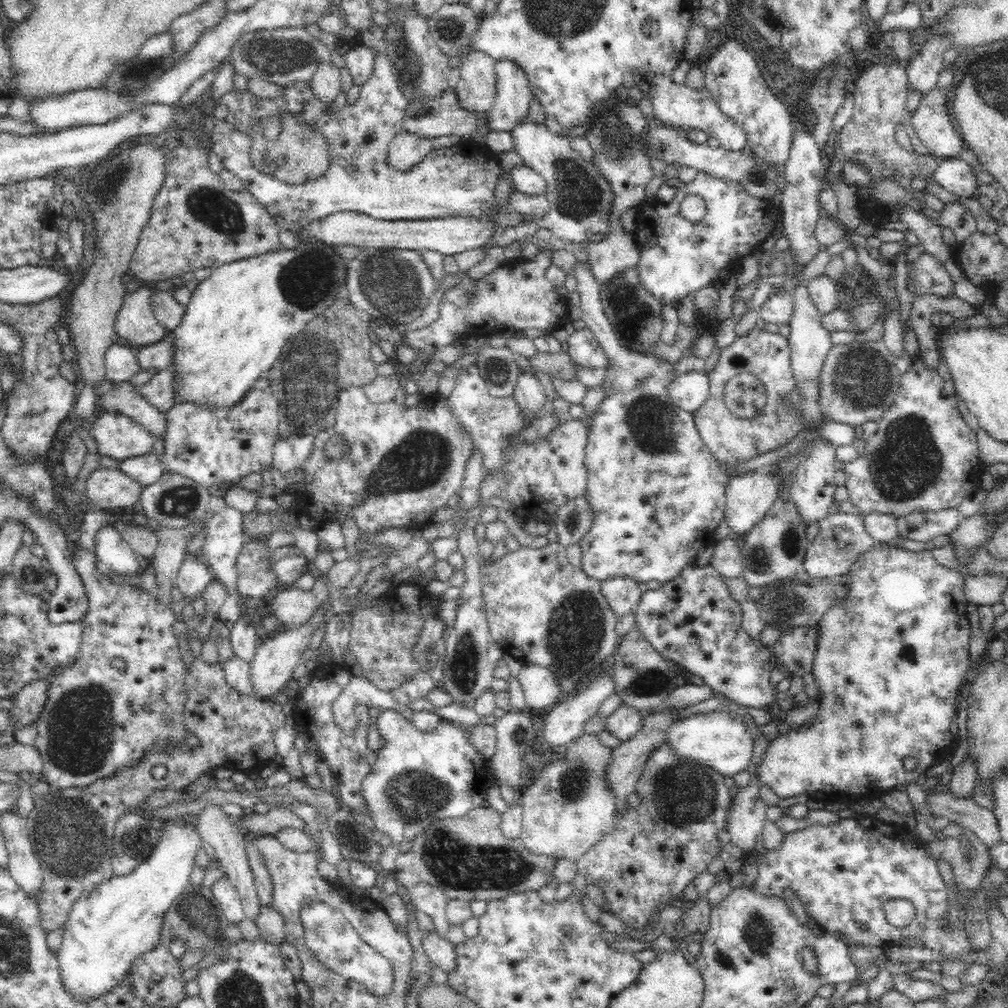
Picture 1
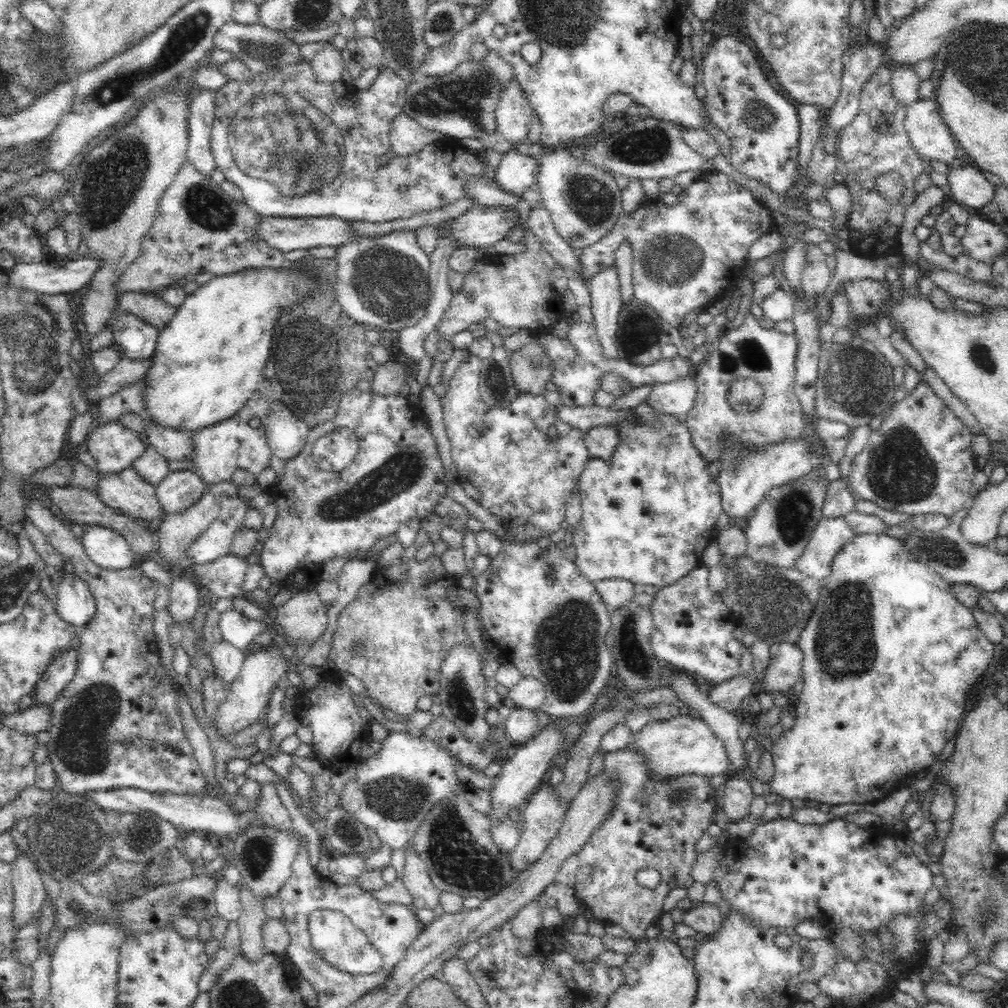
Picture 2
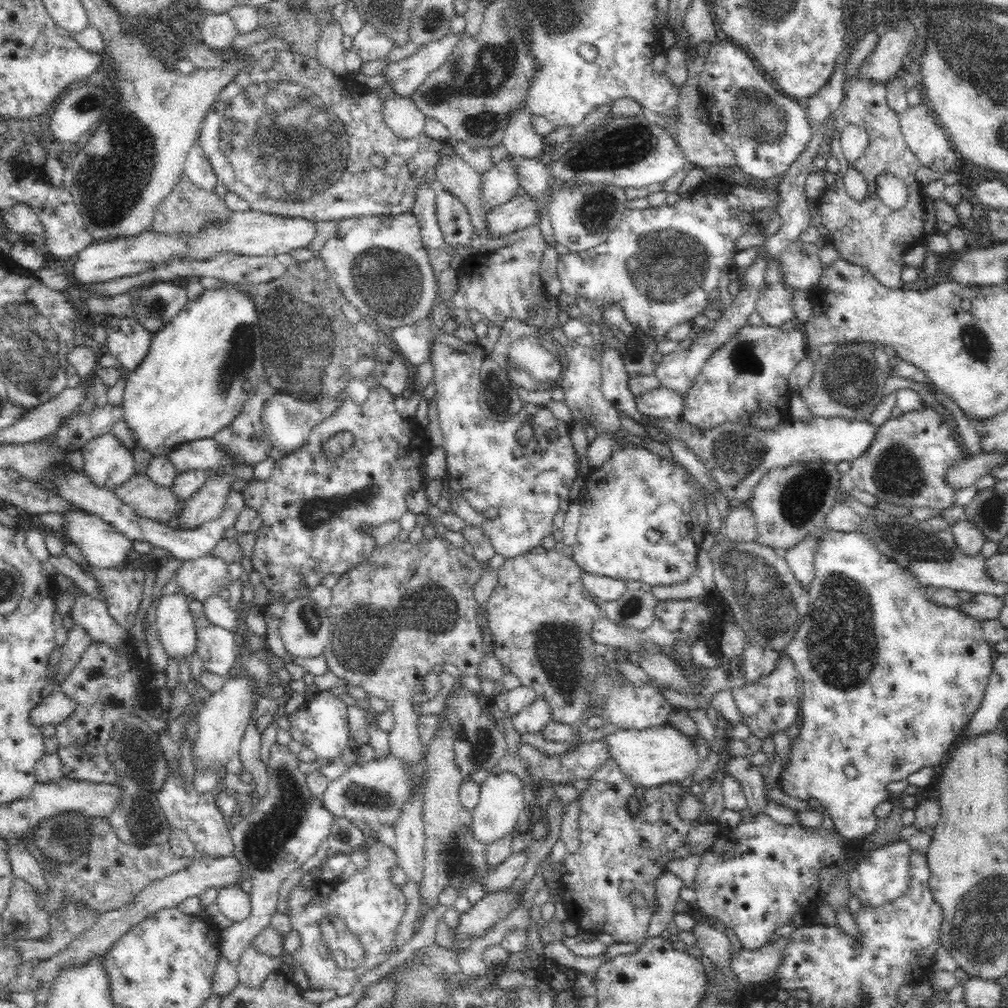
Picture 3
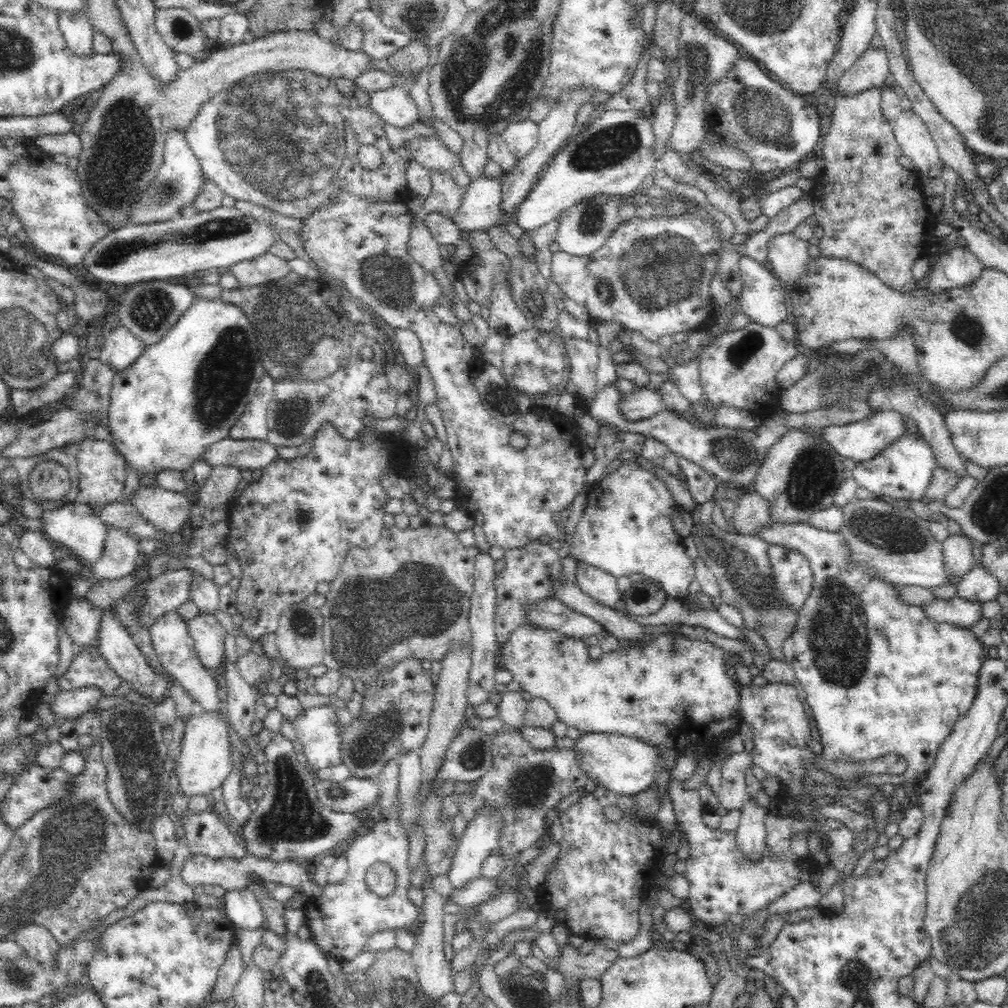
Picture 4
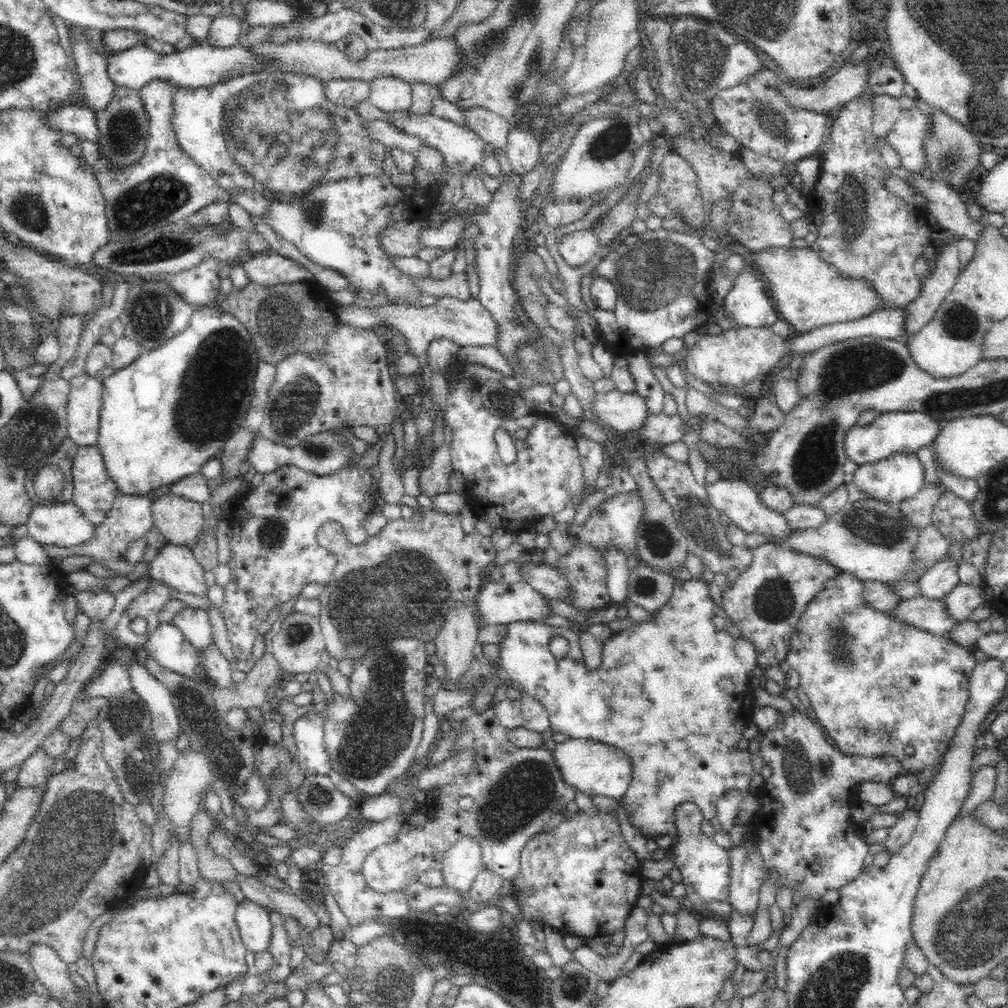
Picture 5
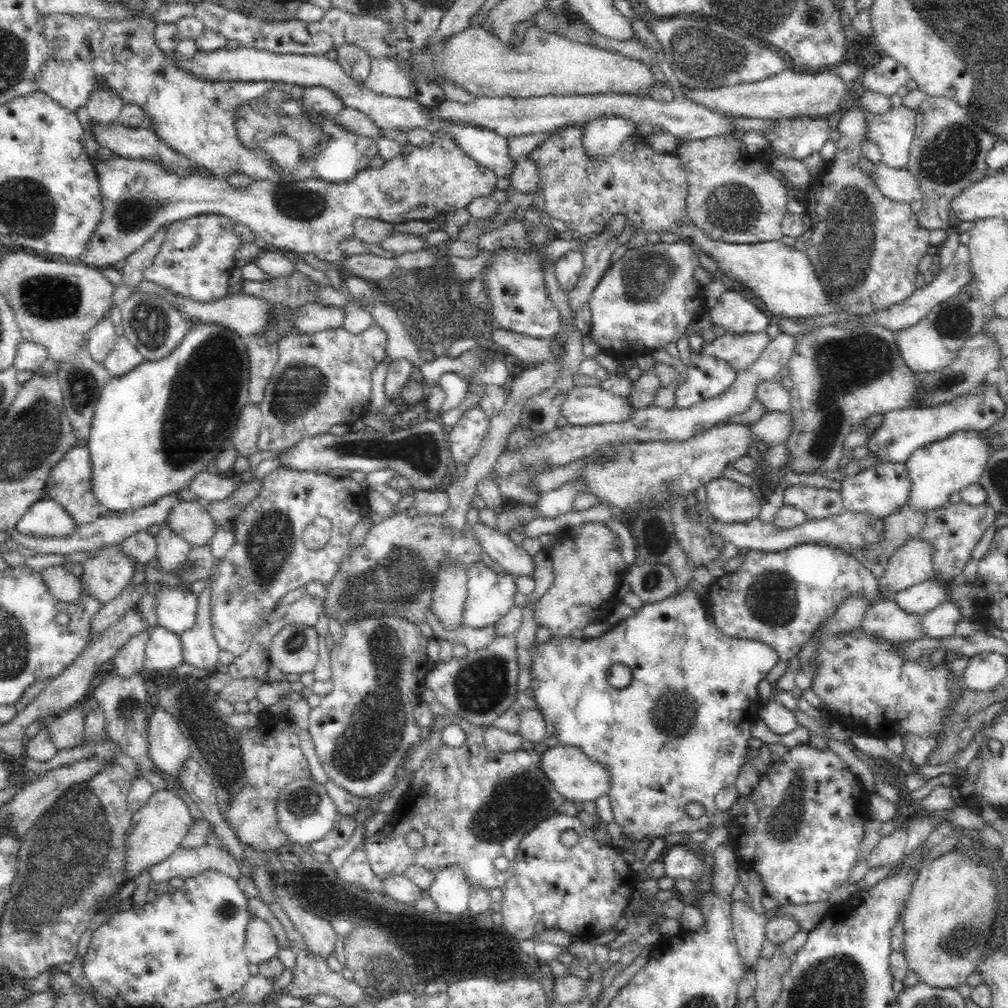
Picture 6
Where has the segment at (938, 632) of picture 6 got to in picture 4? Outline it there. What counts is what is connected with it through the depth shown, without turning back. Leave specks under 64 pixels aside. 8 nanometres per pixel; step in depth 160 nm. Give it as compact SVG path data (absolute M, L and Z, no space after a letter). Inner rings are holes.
M975 564L961 576L961 581L957 584L957 596L966 600L988 602L997 598L1000 586L999 580L991 572L981 564Z

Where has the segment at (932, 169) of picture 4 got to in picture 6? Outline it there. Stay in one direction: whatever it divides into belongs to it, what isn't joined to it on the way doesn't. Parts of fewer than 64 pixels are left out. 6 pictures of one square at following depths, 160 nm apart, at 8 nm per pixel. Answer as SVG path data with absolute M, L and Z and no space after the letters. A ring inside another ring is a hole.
M902 104L869 116L865 138L878 146L882 163L892 168L905 168L915 134L915 124L915 110Z

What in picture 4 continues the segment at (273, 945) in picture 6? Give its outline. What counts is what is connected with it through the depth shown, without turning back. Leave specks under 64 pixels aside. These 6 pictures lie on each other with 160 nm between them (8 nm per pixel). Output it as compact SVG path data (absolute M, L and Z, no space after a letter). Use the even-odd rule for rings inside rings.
M250 888L227 891L223 899L226 917L236 928L256 930L262 926L265 914Z

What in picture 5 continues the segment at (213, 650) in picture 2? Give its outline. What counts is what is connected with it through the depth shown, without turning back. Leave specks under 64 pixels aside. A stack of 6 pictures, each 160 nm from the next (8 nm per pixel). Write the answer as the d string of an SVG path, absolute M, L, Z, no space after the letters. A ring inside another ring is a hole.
M184 607L173 624L184 633L191 645L204 654L215 645L209 614L202 608Z

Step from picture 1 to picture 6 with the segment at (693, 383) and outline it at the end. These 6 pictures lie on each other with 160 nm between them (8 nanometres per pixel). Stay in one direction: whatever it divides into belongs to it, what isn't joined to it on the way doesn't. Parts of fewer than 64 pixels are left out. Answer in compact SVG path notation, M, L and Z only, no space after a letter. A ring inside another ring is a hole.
M575 386L560 404L560 416L573 426L624 422L630 414L632 409L626 398L612 395L598 386Z

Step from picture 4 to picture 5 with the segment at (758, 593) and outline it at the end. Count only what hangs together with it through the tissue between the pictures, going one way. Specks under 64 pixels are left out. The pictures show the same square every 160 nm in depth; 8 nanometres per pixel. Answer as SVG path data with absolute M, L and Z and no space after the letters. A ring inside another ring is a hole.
M655 446L653 451L649 448L643 458L651 479L656 483L656 487L664 493L665 501L673 510L676 524L684 533L689 551L700 557L705 570L725 576L733 568L738 569L739 574L745 571L751 565L753 549L744 543L734 545L726 537L724 525L718 519L718 510L710 502L706 487L696 483L690 465L664 454L660 446Z

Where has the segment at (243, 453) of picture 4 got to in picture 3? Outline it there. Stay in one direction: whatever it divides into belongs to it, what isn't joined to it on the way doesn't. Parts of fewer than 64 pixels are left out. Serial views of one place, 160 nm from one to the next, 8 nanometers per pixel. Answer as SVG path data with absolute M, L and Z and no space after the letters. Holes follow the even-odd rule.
M212 438L191 440L173 447L166 455L177 473L190 470L228 468L230 457L224 455Z

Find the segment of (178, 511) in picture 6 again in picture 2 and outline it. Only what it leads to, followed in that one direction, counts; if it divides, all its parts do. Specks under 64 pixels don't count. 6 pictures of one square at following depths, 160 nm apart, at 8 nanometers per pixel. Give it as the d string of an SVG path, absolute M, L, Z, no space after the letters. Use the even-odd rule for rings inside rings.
M128 468L122 470L120 473L99 473L99 480L94 490L94 494L107 507L118 510L126 516L134 519L153 519L162 518L162 505L158 503L156 497L156 490L152 484L145 482L137 473L136 470Z

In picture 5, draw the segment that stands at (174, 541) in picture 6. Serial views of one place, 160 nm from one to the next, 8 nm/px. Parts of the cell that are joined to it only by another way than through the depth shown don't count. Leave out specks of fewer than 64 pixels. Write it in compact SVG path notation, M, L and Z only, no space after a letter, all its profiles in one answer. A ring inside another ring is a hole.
M166 542L149 564L151 571L148 578L163 580L182 594L207 595L209 586L204 579L205 570L188 547Z

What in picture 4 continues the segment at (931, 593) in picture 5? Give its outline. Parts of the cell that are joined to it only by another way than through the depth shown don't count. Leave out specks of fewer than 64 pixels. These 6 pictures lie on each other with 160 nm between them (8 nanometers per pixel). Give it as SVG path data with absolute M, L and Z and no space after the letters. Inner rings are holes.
M966 534L949 535L943 542L945 569L953 576L966 574L974 565L972 548L975 543Z

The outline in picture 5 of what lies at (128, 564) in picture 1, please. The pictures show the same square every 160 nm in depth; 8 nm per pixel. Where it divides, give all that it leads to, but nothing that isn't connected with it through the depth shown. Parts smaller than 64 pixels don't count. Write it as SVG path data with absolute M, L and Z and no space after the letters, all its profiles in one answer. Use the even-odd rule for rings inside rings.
M73 500L50 505L35 504L27 525L29 535L40 544L53 544L64 548L88 544L96 528Z

